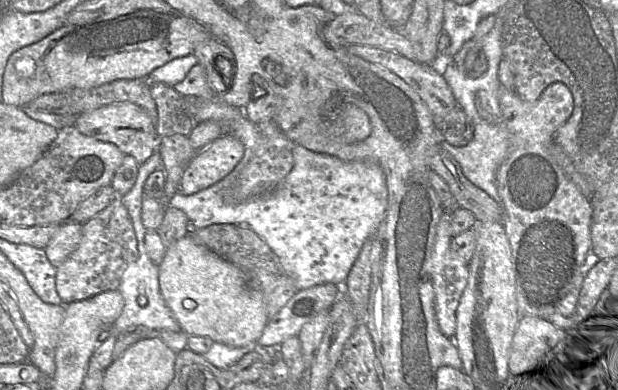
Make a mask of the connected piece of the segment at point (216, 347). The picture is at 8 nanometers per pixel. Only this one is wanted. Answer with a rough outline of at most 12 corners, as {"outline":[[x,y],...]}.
{"outline":[[214,342],[202,356],[217,368],[228,369],[252,352],[271,362],[258,343],[234,347]]}

